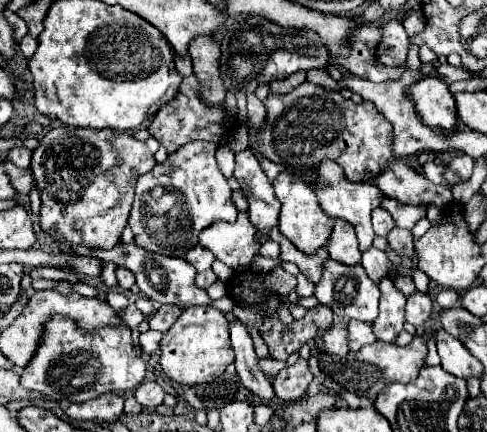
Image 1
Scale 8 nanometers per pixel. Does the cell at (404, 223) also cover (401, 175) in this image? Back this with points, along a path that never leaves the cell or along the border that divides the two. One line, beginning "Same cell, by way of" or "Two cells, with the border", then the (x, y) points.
Two cells, with the border (384, 198), (396, 199), (397, 201), (400, 201), (402, 204), (426, 207)

